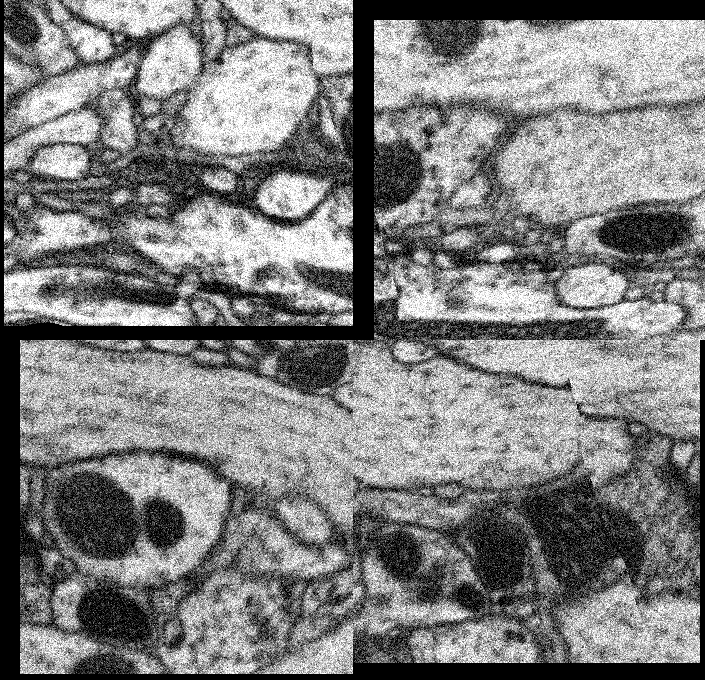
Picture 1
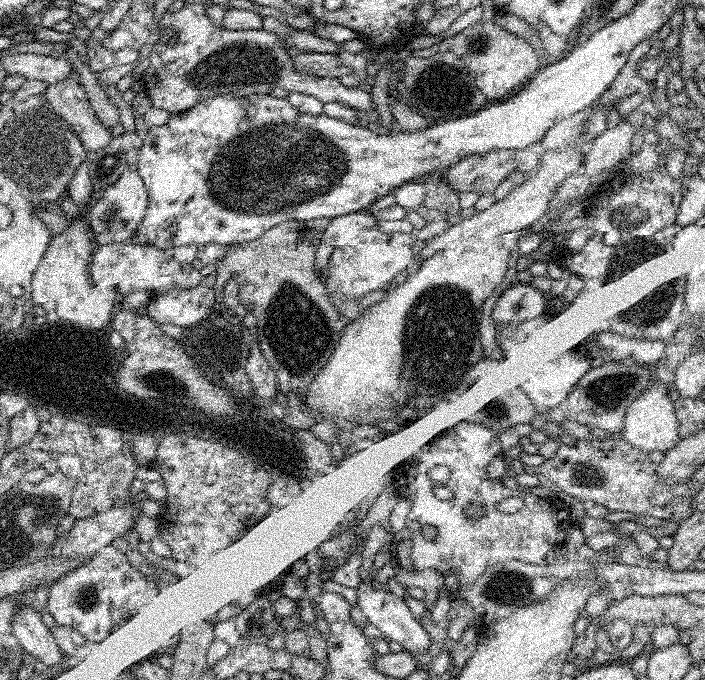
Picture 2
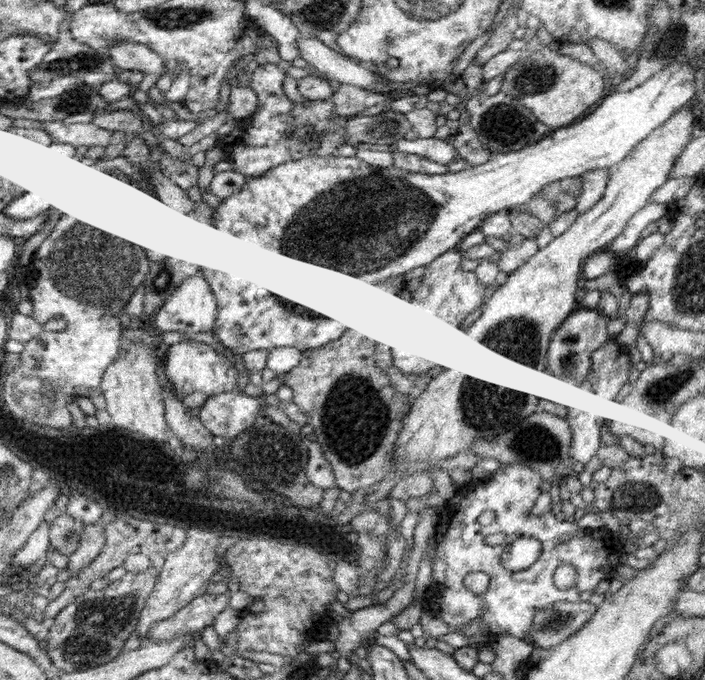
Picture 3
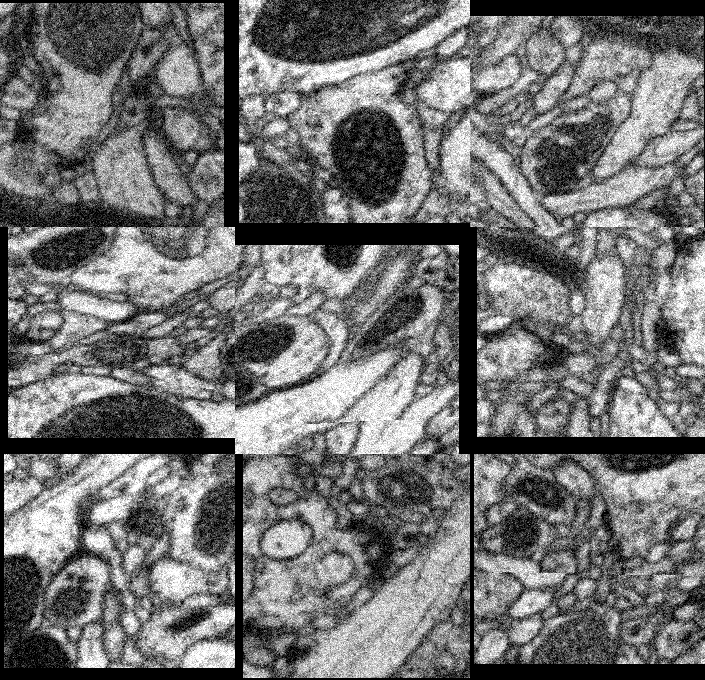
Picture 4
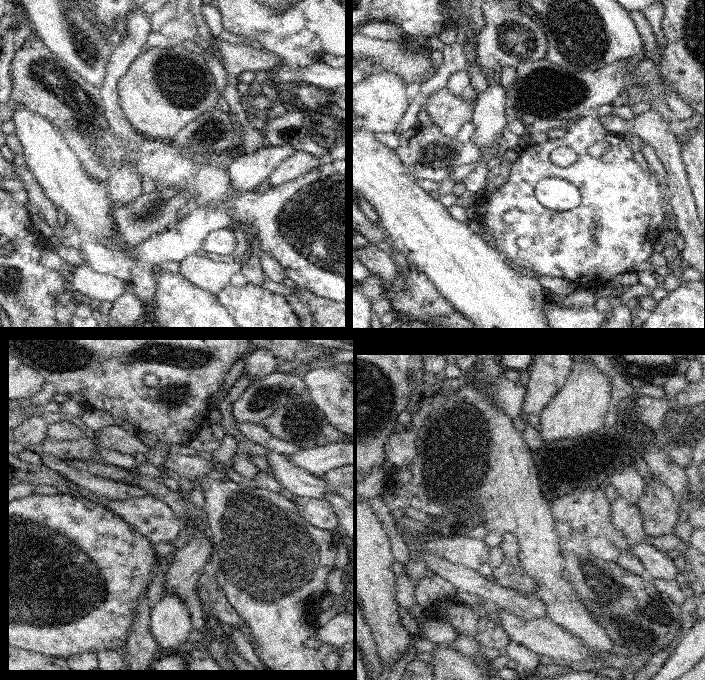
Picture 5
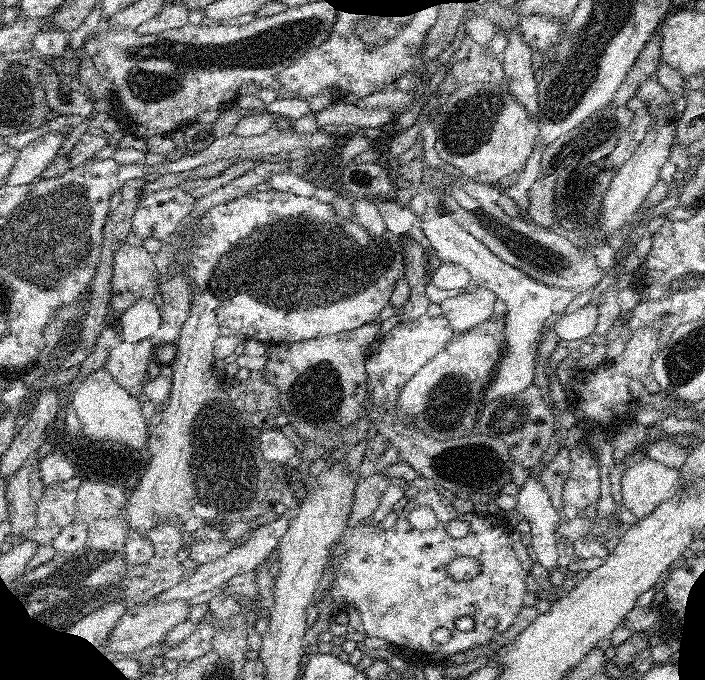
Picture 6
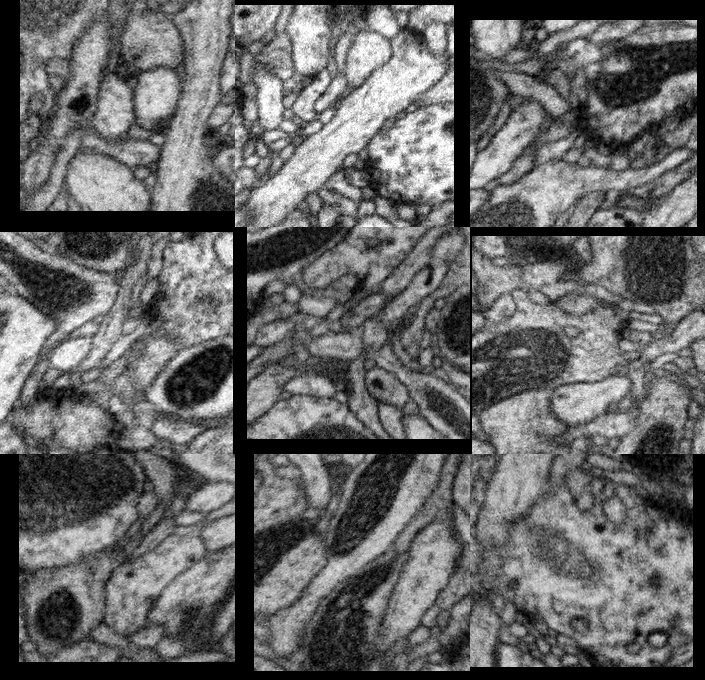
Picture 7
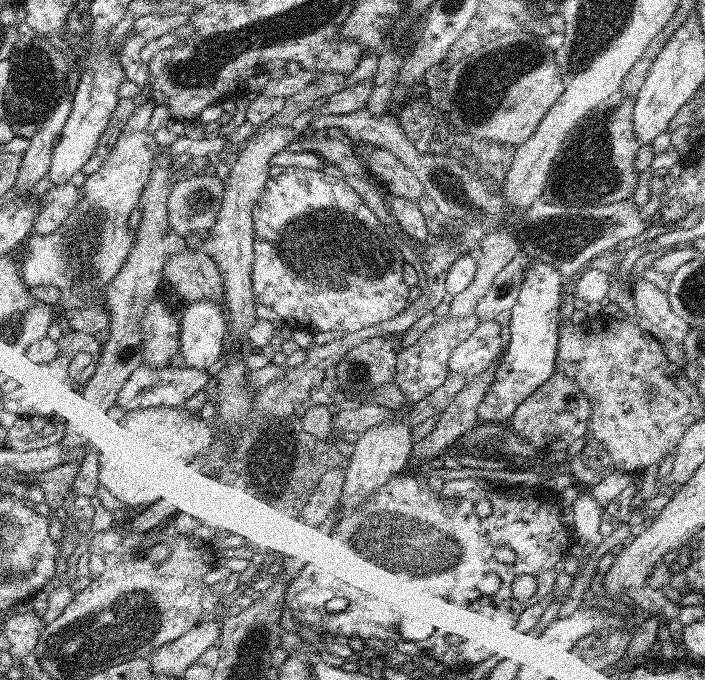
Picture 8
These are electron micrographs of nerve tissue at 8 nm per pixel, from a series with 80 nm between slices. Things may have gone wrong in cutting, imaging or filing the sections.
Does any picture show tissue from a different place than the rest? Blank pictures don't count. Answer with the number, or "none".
1

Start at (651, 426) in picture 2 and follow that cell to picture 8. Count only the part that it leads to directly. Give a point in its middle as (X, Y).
(702, 441)

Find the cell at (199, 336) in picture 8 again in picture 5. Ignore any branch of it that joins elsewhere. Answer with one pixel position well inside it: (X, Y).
(169, 625)

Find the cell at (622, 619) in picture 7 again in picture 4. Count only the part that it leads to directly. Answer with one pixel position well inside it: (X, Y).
(288, 596)

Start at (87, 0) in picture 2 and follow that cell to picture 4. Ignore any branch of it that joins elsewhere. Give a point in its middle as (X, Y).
(578, 483)

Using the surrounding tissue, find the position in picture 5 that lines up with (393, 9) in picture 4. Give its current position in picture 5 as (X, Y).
(326, 238)

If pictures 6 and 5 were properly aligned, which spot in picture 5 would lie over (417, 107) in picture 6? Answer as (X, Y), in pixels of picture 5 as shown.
(235, 62)

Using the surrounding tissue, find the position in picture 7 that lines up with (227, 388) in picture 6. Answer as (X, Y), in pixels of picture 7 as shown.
(223, 154)

